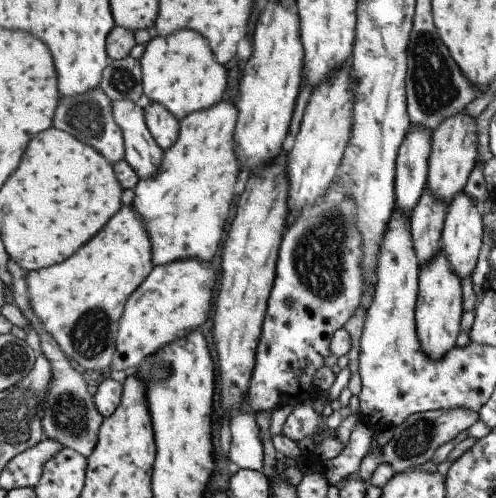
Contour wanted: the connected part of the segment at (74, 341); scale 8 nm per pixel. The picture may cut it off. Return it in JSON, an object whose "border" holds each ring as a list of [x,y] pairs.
{"border":[[[122,205],[118,211],[101,227],[100,231],[96,235],[93,235],[85,244],[80,246],[72,255],[69,255],[64,261],[60,263],[48,266],[44,269],[36,271],[29,271],[26,274],[26,289],[27,296],[30,302],[30,307],[34,312],[34,315],[41,320],[42,327],[55,339],[57,346],[63,351],[63,354],[70,359],[73,364],[81,366],[87,370],[103,370],[110,366],[113,353],[115,352],[115,337],[118,327],[118,320],[121,318],[123,305],[129,298],[129,295],[141,284],[142,280],[151,272],[154,264],[152,263],[150,256],[150,240],[146,234],[144,225],[142,224],[141,217],[138,216],[134,208],[129,205]]]}

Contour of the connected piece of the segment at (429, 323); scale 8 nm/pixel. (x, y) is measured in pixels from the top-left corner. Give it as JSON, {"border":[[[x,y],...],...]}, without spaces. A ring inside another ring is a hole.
{"border":[[[439,250],[429,263],[418,270],[418,291],[414,308],[416,335],[422,351],[434,361],[442,359],[455,344],[460,331],[462,315],[462,290],[460,278],[454,274],[443,250]]]}

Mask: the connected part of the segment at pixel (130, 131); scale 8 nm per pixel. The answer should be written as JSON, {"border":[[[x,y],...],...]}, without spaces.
{"border":[[[112,101],[111,112],[122,132],[123,159],[139,179],[153,177],[160,167],[163,150],[157,146],[145,126],[142,102]]]}

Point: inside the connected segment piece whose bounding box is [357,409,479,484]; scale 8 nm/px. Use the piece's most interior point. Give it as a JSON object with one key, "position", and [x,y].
{"position":[415,439]}

